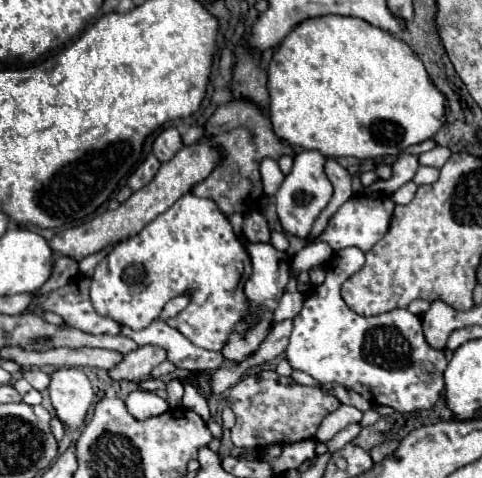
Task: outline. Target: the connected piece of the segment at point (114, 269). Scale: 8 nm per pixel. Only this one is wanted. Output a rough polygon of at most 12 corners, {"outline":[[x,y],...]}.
{"outline":[[185,193],[95,267],[99,315],[167,323],[221,351],[249,255],[213,199]]}

